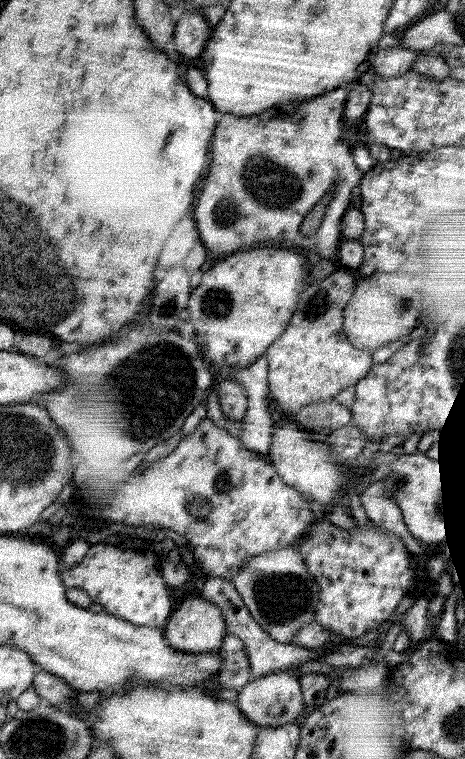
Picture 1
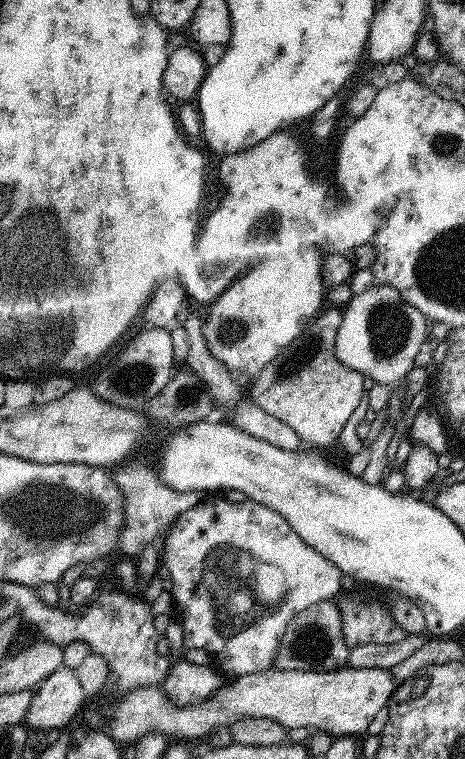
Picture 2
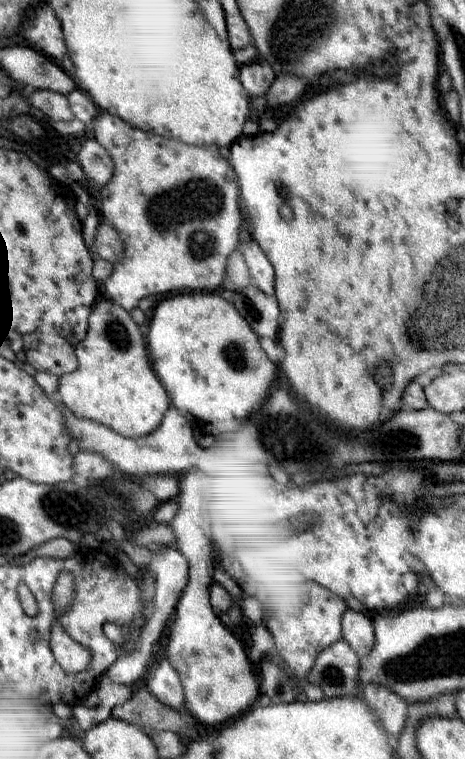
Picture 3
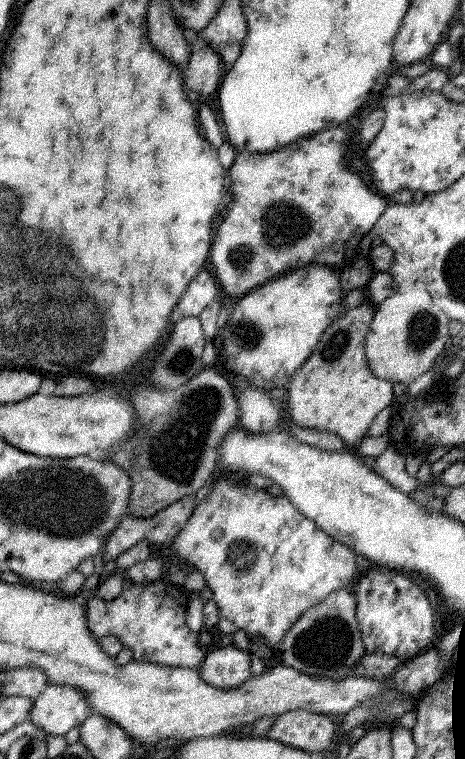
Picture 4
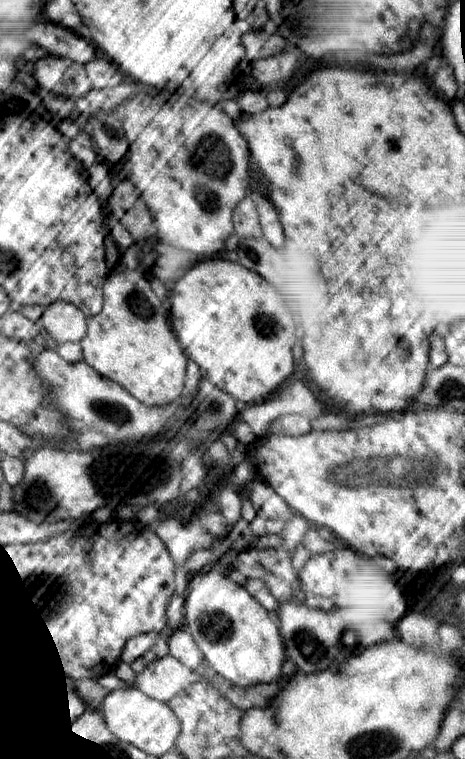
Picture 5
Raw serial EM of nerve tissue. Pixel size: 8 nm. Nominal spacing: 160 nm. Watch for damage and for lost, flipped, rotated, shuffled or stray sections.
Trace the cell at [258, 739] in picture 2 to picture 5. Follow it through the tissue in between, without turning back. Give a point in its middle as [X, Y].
[151, 726]

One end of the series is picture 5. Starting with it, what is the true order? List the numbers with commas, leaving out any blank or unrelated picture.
5, 3, 1, 4, 2

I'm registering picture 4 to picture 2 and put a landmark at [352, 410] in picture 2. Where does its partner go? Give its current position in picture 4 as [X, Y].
[379, 408]

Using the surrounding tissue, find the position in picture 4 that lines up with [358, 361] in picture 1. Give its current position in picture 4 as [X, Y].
[386, 392]

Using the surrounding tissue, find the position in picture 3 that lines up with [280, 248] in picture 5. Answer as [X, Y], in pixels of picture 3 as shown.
[266, 289]

